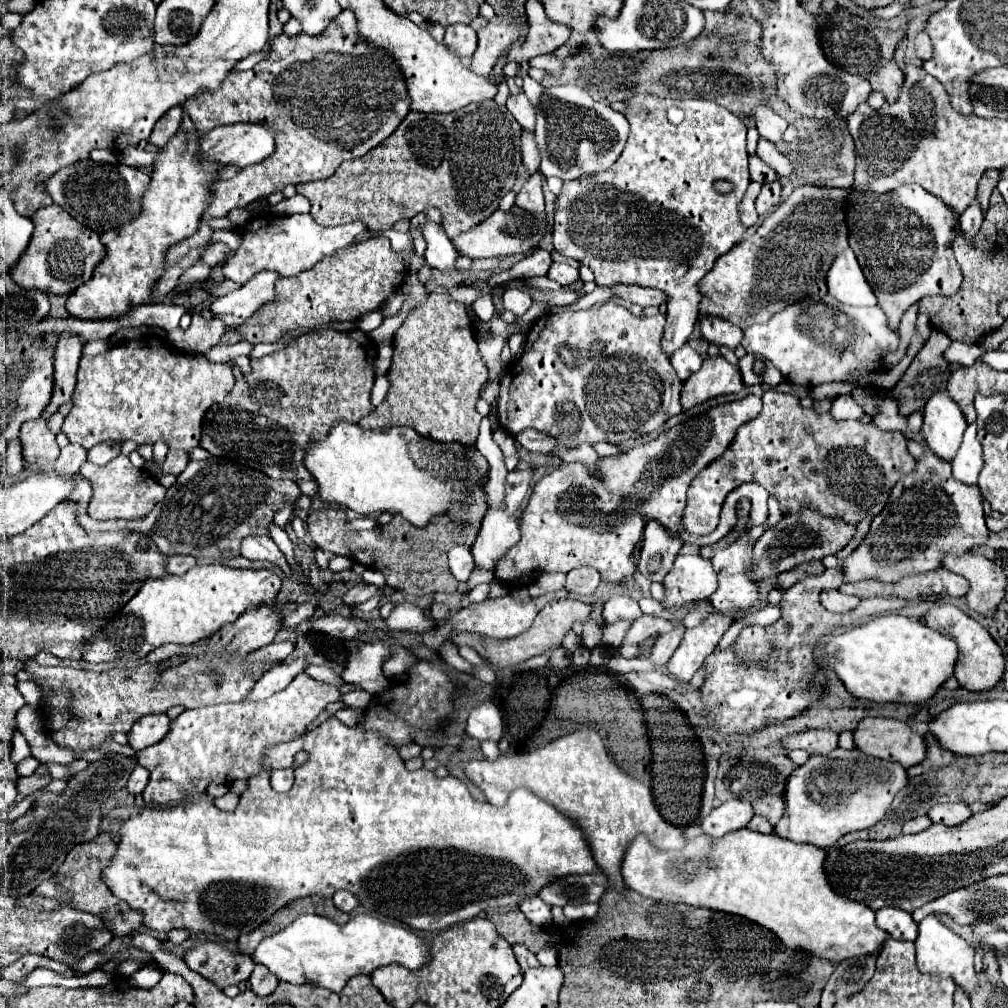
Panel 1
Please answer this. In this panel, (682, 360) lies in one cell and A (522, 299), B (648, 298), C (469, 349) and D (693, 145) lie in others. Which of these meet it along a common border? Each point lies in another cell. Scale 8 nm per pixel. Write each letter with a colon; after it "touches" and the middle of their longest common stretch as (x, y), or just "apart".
A: apart
B: apart
C: apart
D: touches (677, 350)

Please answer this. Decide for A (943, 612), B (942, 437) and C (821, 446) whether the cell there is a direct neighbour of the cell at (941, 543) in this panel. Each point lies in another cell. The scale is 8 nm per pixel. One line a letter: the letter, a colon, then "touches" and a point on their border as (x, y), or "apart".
A: apart
B: touches (937, 455)
C: touches (893, 488)

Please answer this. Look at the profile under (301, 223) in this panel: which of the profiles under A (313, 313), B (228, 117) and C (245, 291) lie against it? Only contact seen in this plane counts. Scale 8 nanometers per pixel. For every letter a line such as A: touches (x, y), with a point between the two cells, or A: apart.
A: touches (316, 263)
B: touches (218, 216)
C: touches (262, 271)

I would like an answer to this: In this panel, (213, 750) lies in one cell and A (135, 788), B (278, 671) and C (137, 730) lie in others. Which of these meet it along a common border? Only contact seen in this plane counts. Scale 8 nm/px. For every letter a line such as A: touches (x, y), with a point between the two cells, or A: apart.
A: touches (148, 776)
B: touches (273, 693)
C: touches (159, 740)

